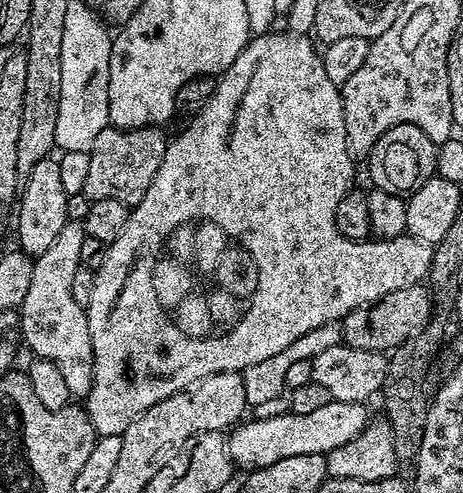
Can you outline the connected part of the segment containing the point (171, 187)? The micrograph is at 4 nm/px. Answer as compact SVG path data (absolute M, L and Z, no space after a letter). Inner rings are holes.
M271 31L251 36L245 47L240 51L240 55L236 55L236 59L229 65L226 72L217 78L218 86L215 87L214 94L207 99L206 106L191 119L190 126L175 141L173 138L167 144L160 163L160 171L156 171L148 191L140 199L140 203L131 208L128 223L124 227L124 231L120 231L120 239L116 239L111 245L106 246L103 265L93 274L94 286L90 289L90 302L87 300L84 308L88 331L92 339L92 351L94 352L94 381L90 384L90 391L84 398L84 408L90 416L90 422L98 437L119 436L137 417L144 415L144 411L148 411L148 407L156 407L156 403L189 389L191 385L197 385L205 377L211 377L217 373L241 373L243 369L252 367L252 363L261 363L262 360L277 355L279 351L284 351L284 347L296 343L296 339L300 339L300 335L308 335L308 331L312 331L316 327L324 327L324 323L341 322L342 318L347 317L352 311L362 309L365 305L374 305L380 299L384 299L384 295L388 295L392 291L407 289L427 280L427 273L434 253L432 246L428 243L409 235L353 241L348 239L336 227L334 222L336 207L340 207L340 199L344 199L344 195L351 192L353 185L350 184L354 181L355 161L350 152L350 147L346 143L342 91L339 85L332 83L332 79L328 79L328 71L324 71L324 63L319 50L314 50L315 42L309 36L299 35L293 31L278 32ZM184 221L196 223L200 229L206 227L206 225L214 225L218 229L218 223L234 223L234 225L238 225L236 233L228 233L228 231L220 229L220 233L224 237L222 245L228 241L230 247L248 249L248 245L252 245L250 239L256 239L256 245L262 245L262 249L268 251L268 259L272 257L272 261L268 261L268 263L272 263L272 273L274 273L272 279L278 279L278 281L274 281L276 283L276 295L272 295L272 305L268 305L268 317L258 319L260 315L256 315L256 319L254 319L254 315L250 313L248 319L244 319L240 323L240 327L236 329L234 335L230 335L226 339L210 341L210 343L192 345L192 339L190 339L190 343L186 339L186 343L178 345L174 341L174 337L160 337L160 341L156 341L156 315L168 317L168 319L180 317L180 307L174 307L172 301L176 301L176 297L182 295L184 287L180 287L180 285L164 287L164 283L168 283L166 281L166 277L168 277L166 265L170 265L170 263L166 263L166 253L162 251L160 245L156 247L154 267L152 267L152 263L150 265L140 263L140 267L138 267L136 259L140 257L138 251L146 253L146 239L152 239L152 229L172 229L174 225L180 225Z

